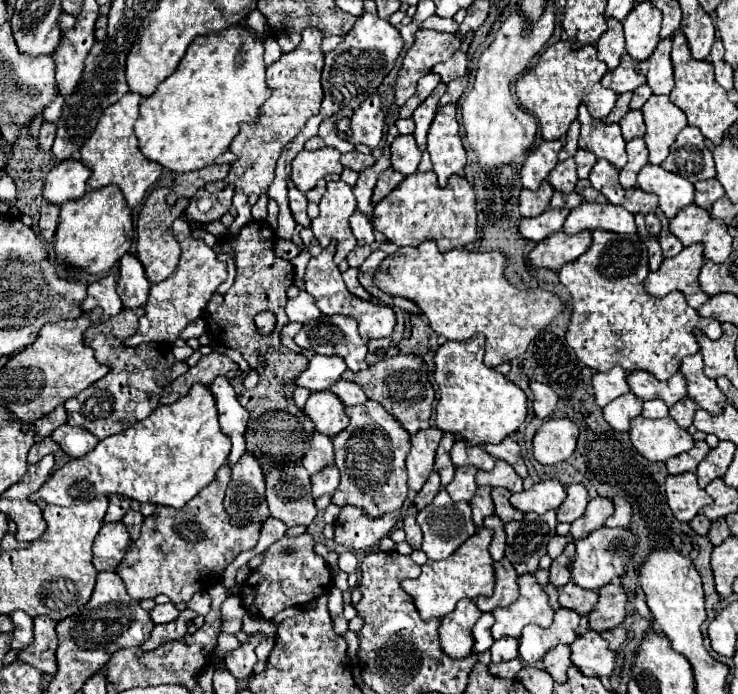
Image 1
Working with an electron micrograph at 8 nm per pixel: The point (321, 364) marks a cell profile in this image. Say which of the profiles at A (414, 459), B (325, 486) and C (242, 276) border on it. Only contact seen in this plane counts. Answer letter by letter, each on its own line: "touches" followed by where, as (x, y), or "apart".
A: apart
B: apart
C: touches (301, 373)

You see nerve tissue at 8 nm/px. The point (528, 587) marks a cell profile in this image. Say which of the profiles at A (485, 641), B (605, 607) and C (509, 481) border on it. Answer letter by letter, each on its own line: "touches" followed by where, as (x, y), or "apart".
A: touches (492, 625)
B: apart
C: apart

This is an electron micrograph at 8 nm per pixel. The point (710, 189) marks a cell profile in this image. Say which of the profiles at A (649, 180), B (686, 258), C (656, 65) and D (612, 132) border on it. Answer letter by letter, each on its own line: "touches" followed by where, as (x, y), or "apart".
A: touches (694, 193)
B: apart
C: apart
D: apart

